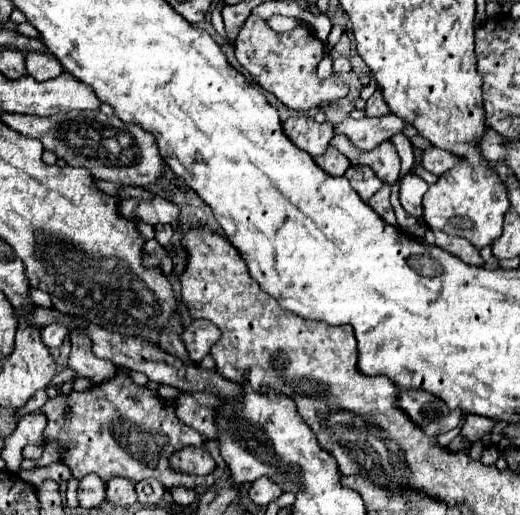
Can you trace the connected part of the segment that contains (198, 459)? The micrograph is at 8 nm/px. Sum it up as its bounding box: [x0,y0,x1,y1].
[170,446,216,476]

